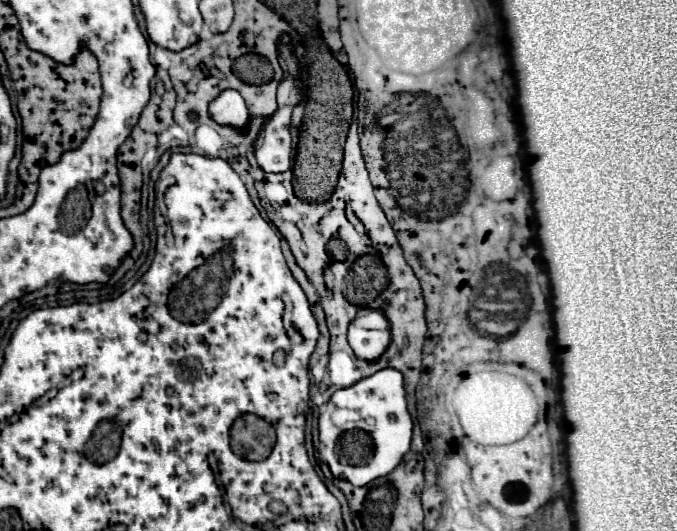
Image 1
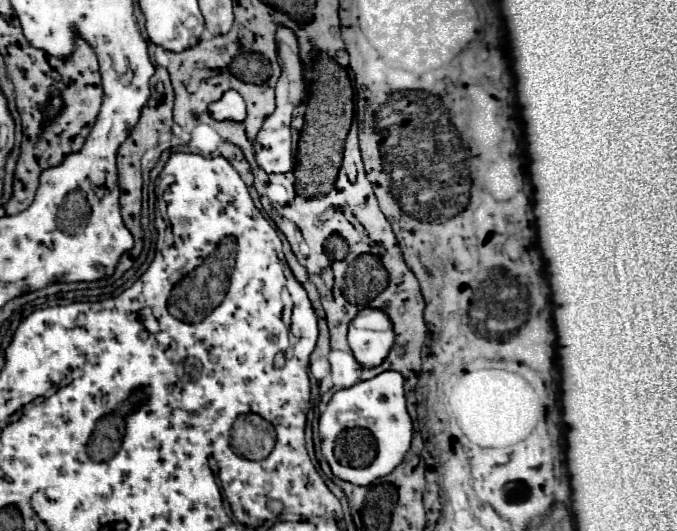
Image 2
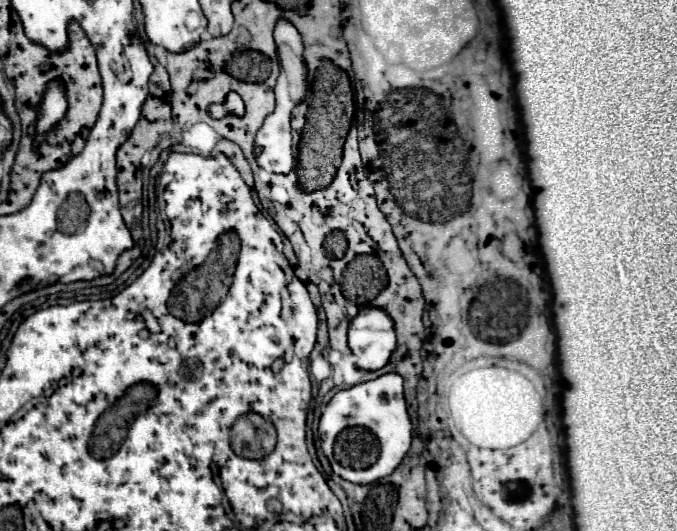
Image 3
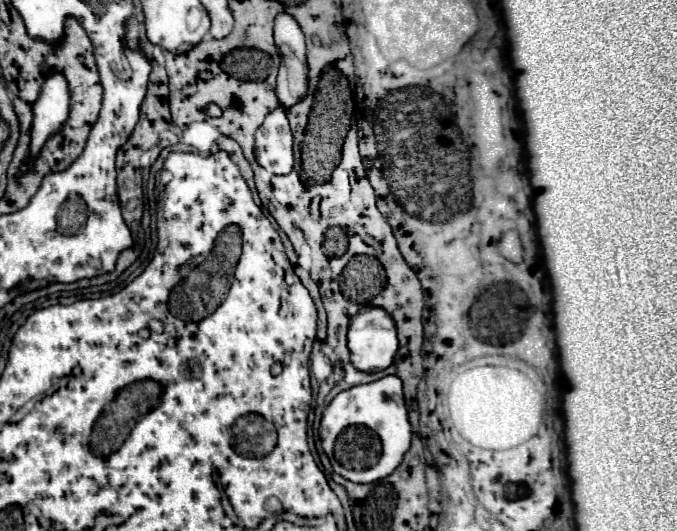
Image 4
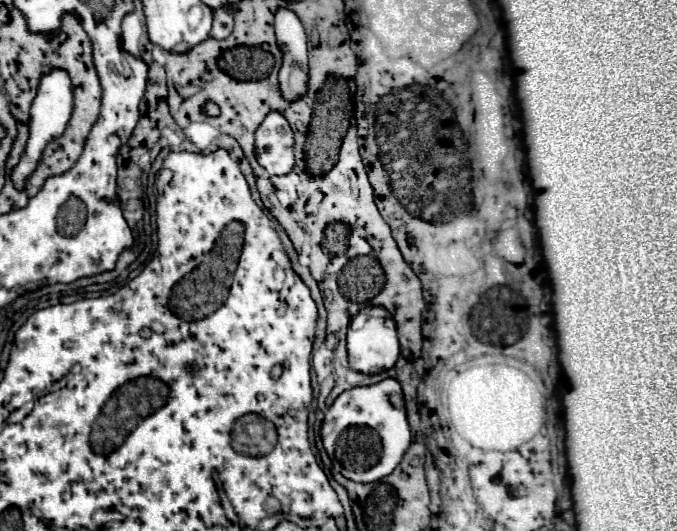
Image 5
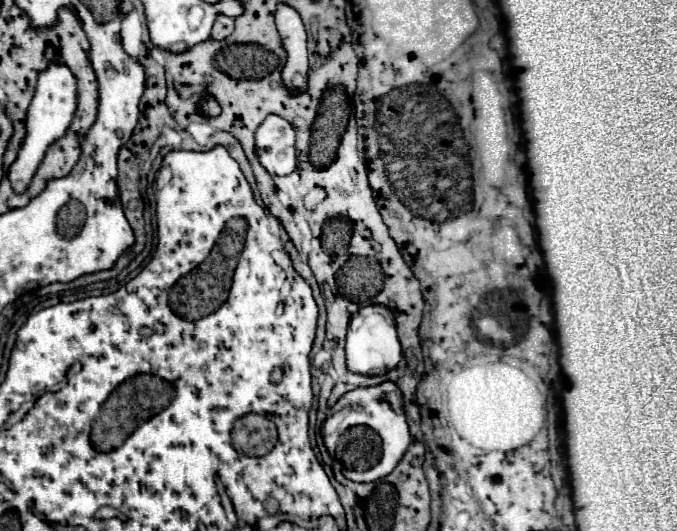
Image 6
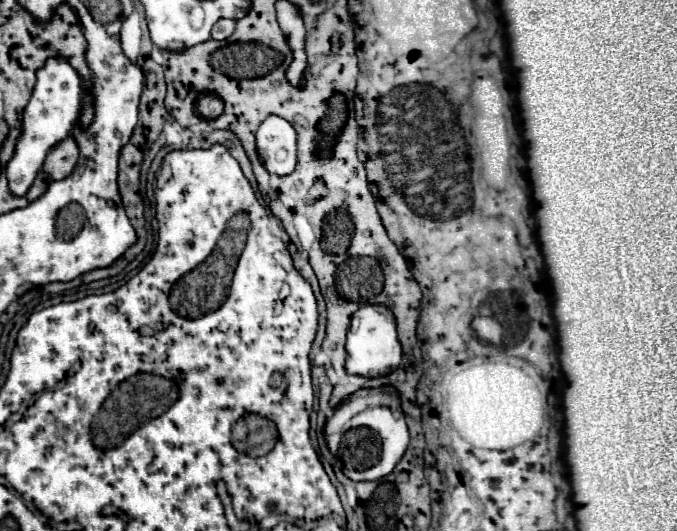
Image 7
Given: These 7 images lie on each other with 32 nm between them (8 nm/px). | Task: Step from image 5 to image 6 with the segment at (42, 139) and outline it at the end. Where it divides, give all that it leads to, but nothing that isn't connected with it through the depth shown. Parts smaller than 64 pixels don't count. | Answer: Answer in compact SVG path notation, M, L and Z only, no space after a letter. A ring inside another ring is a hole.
M56 62L48 64L48 68L44 72L40 72L40 76L38 76L38 86L36 86L34 98L28 106L26 120L24 120L26 136L24 136L24 142L20 144L16 160L8 168L8 180L12 184L12 190L16 190L18 194L22 194L28 188L28 184L32 182L32 176L36 174L40 162L44 160L46 148L66 134L66 130L74 118L74 104L76 104L74 80L76 78L74 78L72 70L68 66L56 64Z

